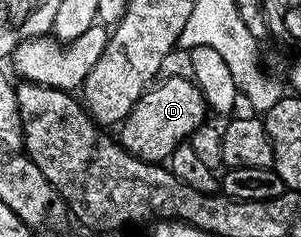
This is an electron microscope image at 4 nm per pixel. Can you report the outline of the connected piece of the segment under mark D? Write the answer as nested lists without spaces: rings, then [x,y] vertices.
[[[192,79],[162,80],[152,85],[137,100],[131,115],[118,131],[118,141],[124,150],[142,158],[144,162],[166,163],[173,151],[184,145],[193,131],[204,125],[203,106],[205,110],[203,92]]]

